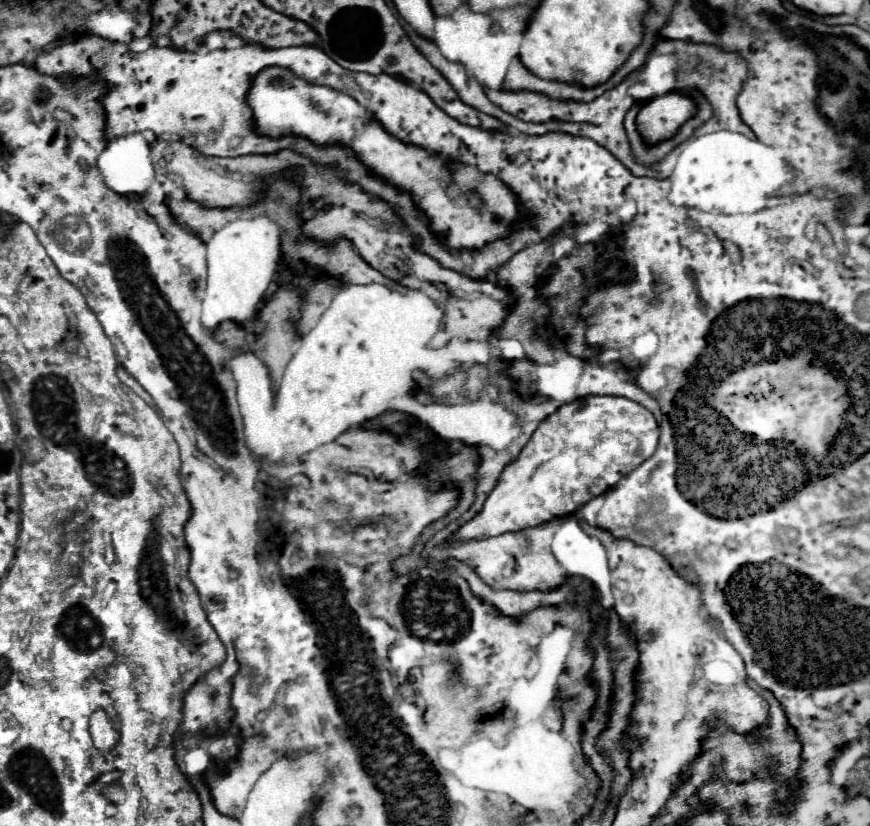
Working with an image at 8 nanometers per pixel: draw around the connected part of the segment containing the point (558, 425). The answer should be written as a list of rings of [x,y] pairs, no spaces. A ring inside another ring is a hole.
[[[591,395],[561,405],[553,415],[541,421],[541,425],[531,435],[529,443],[523,447],[519,457],[501,471],[497,485],[485,499],[481,511],[471,521],[463,523],[447,539],[447,545],[457,547],[461,543],[473,541],[475,537],[497,537],[499,533],[529,529],[549,523],[557,517],[571,515],[591,499],[615,487],[625,475],[629,475],[635,467],[647,461],[655,453],[657,441],[659,441],[659,425],[655,417],[645,407],[641,407],[635,401],[629,401],[627,397]]]

